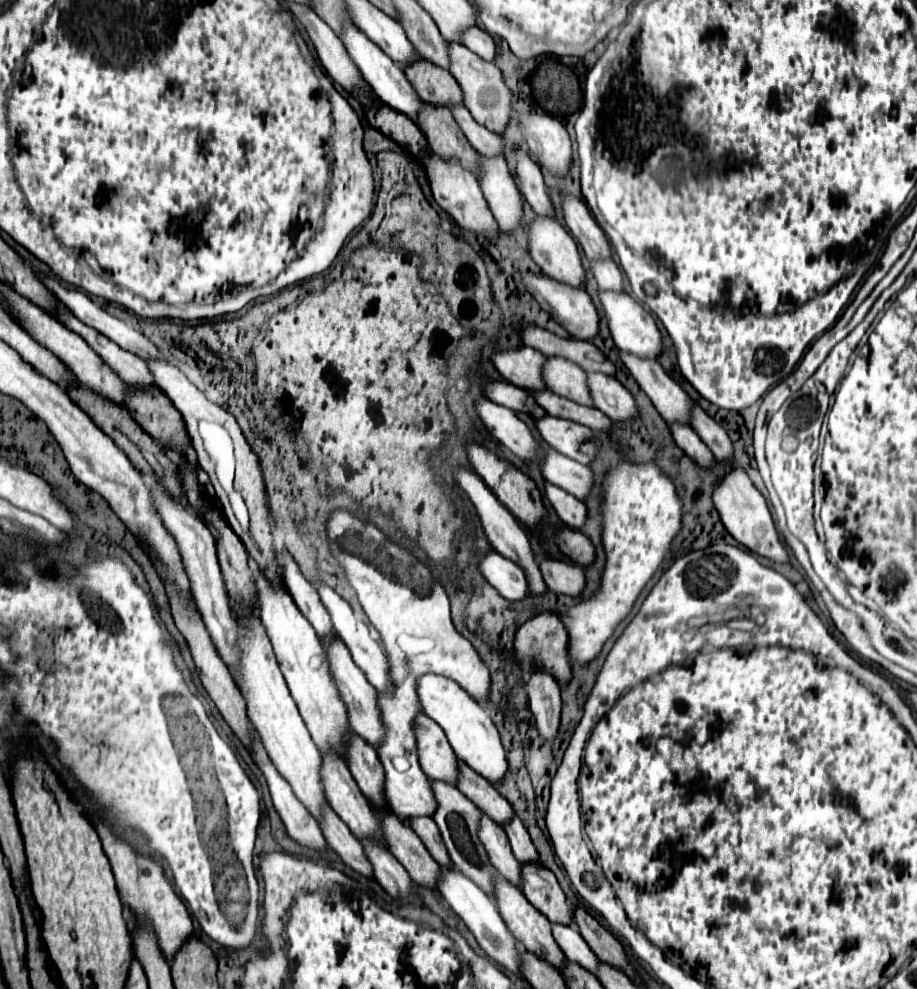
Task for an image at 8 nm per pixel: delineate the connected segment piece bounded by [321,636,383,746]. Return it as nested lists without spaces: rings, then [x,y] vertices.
[[[331,636],[327,640],[321,640],[325,652],[327,652],[327,660],[329,660],[329,668],[331,668],[331,676],[337,684],[337,690],[341,694],[341,700],[347,706],[347,714],[349,714],[349,724],[351,728],[363,736],[369,744],[377,746],[379,740],[383,738],[383,726],[381,726],[381,718],[379,718],[379,708],[377,708],[377,690],[367,682],[365,674],[355,666],[355,662],[351,660],[351,654],[347,650],[347,646],[343,644],[343,640],[339,636]]]

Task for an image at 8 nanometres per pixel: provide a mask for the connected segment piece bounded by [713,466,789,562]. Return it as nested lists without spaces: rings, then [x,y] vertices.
[[[735,466],[731,468],[727,474],[723,474],[715,486],[713,486],[713,504],[721,516],[723,526],[727,528],[727,532],[741,544],[745,544],[749,550],[757,552],[759,556],[777,560],[777,562],[787,562],[787,550],[781,546],[779,542],[779,534],[775,530],[767,500],[763,498],[763,494],[755,488],[755,484],[751,482],[751,478],[747,476],[743,466]]]

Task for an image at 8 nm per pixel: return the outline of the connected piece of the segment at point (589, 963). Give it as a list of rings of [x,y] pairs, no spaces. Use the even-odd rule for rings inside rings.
[[[553,924],[553,938],[559,944],[559,948],[563,950],[563,954],[567,956],[567,960],[573,960],[581,964],[583,968],[587,968],[589,972],[595,972],[599,960],[591,952],[587,942],[581,938],[577,928],[571,928],[565,924]]]

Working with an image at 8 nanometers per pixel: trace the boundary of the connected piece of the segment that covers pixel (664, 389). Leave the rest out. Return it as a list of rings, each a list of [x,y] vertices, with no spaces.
[[[619,350],[621,362],[629,368],[633,378],[637,380],[639,388],[651,398],[657,412],[667,422],[687,422],[689,424],[689,410],[691,402],[683,388],[663,370],[663,366],[657,360],[651,358],[639,358],[629,356],[631,352]]]

